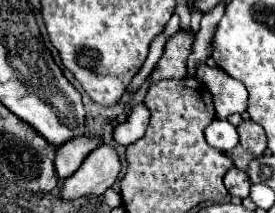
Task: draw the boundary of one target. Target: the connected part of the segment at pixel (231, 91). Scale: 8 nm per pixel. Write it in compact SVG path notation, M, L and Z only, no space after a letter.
M202 63L196 79L200 79L212 93L212 101L218 119L226 119L232 113L244 113L248 107L248 91L244 83L232 79L228 73Z

